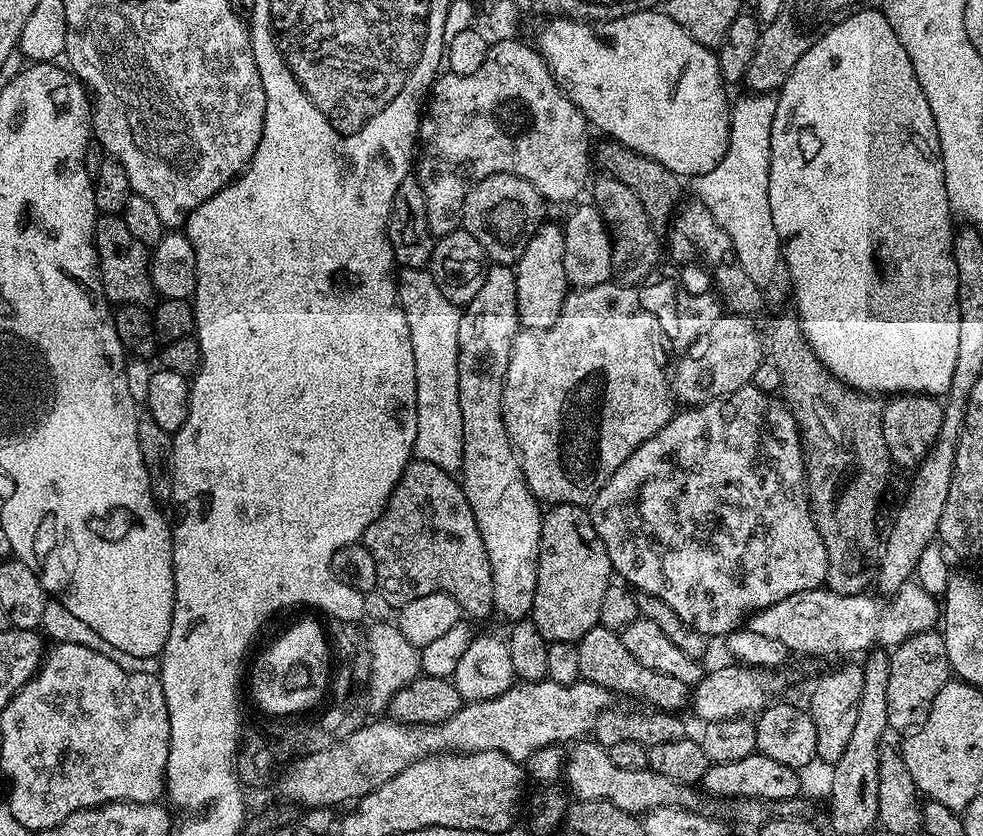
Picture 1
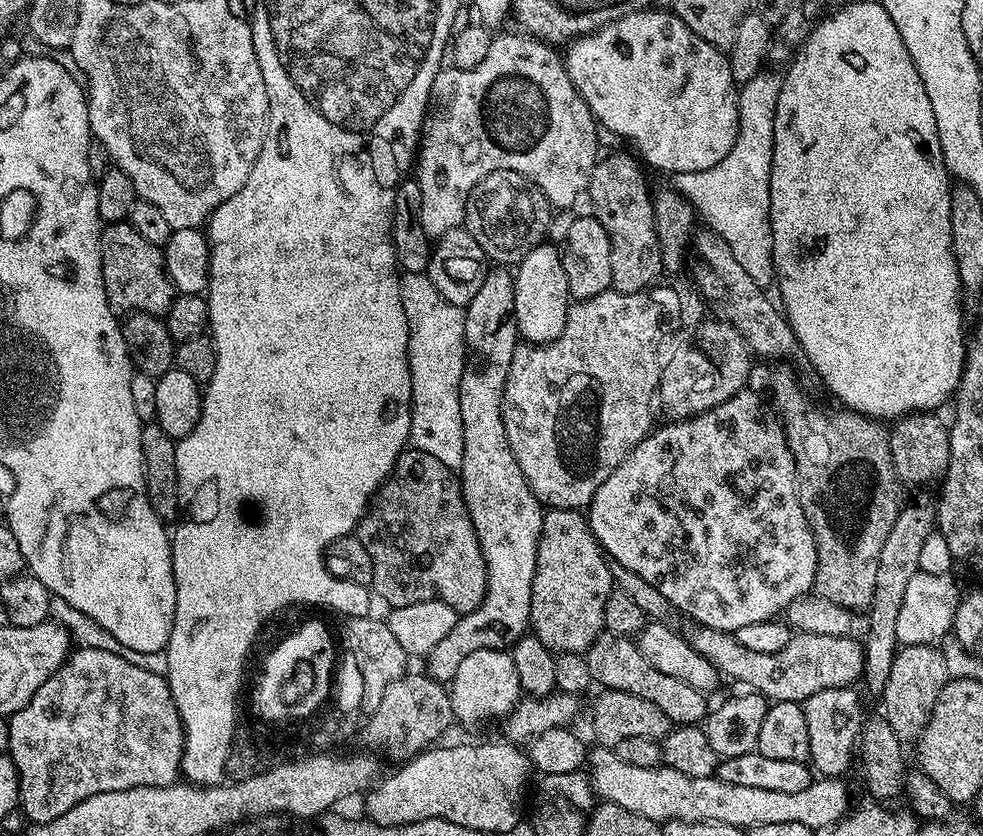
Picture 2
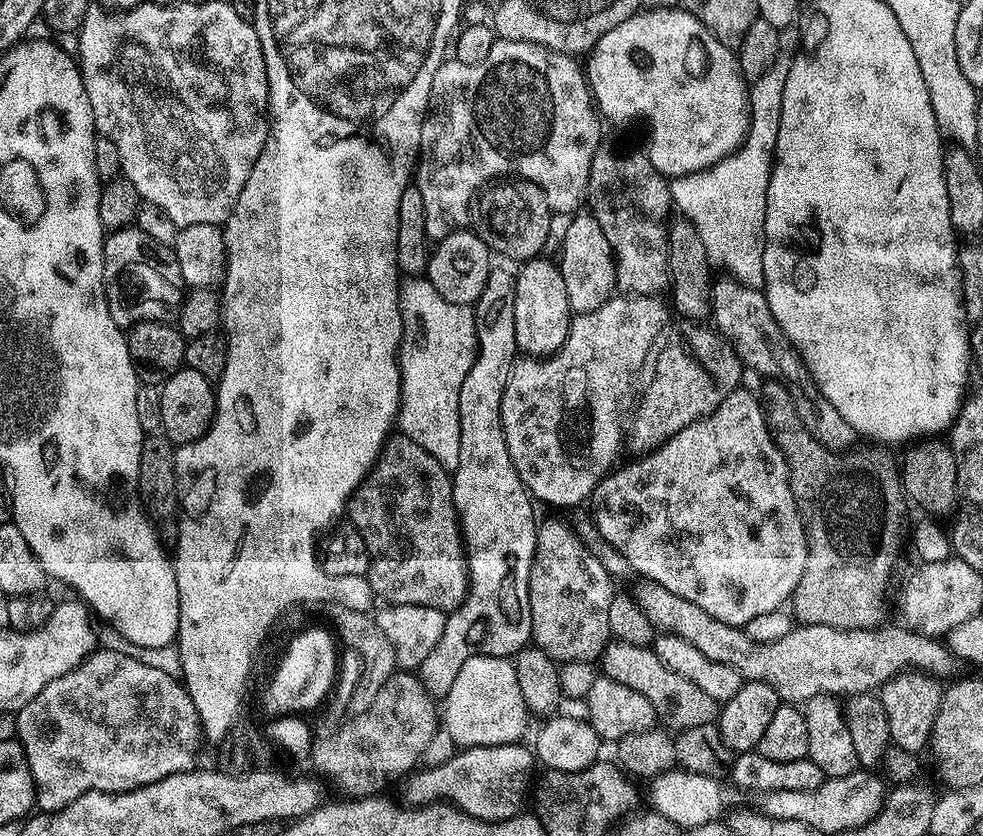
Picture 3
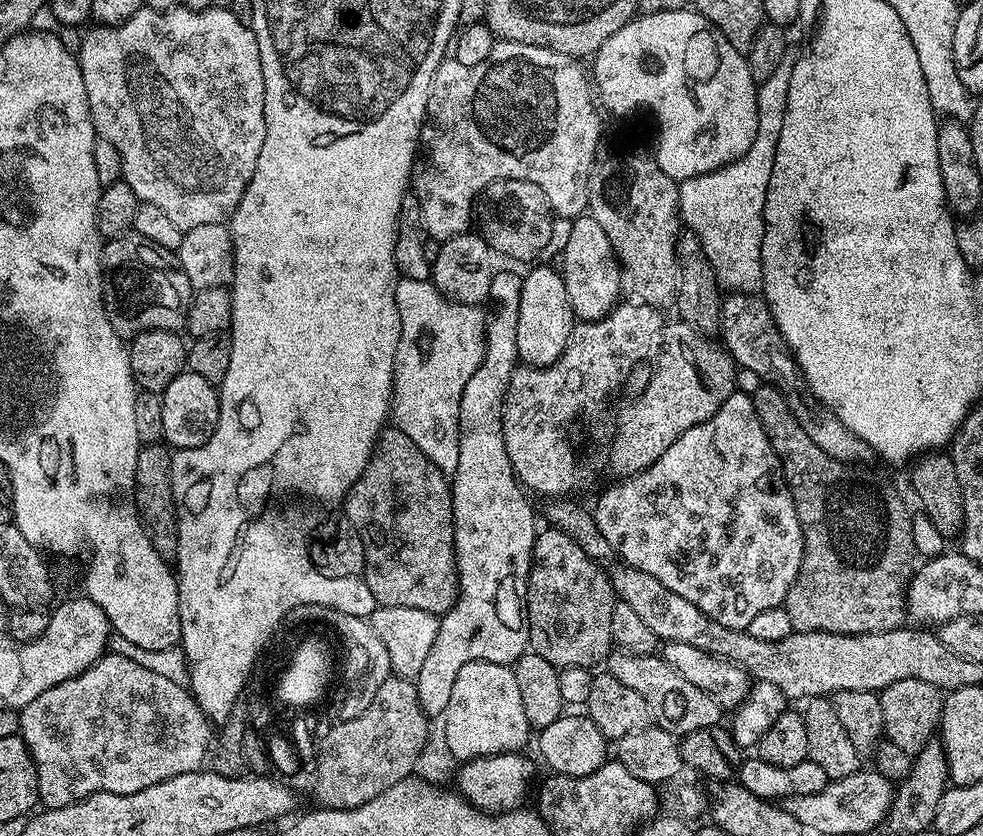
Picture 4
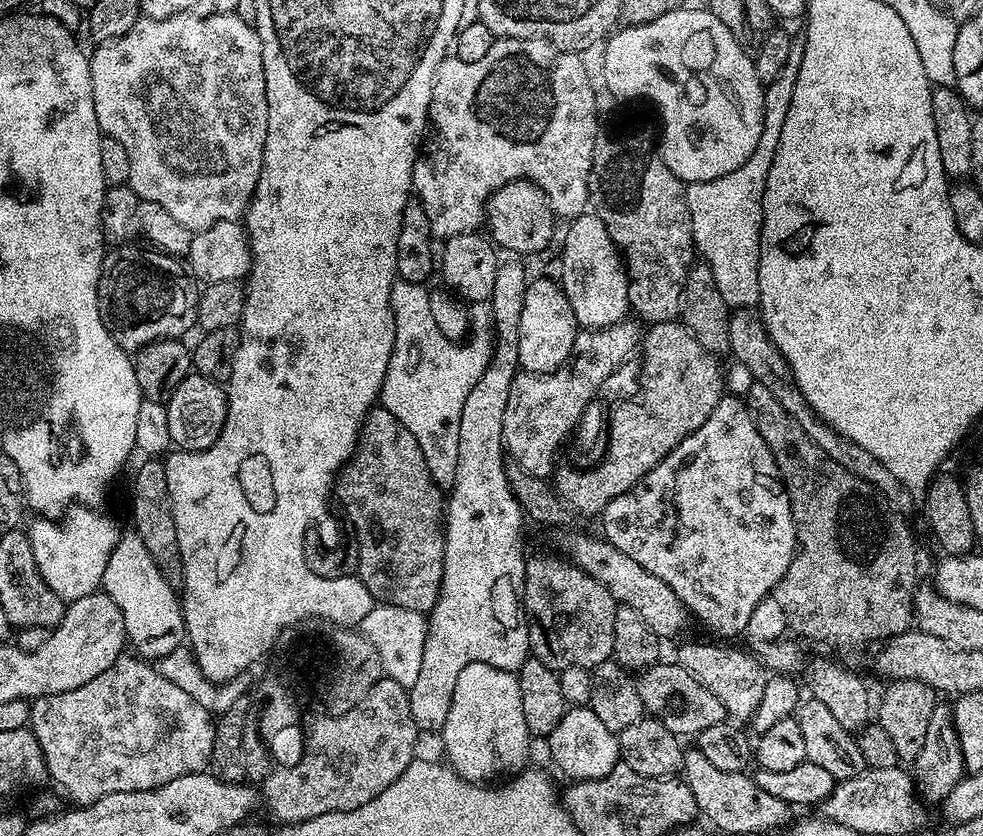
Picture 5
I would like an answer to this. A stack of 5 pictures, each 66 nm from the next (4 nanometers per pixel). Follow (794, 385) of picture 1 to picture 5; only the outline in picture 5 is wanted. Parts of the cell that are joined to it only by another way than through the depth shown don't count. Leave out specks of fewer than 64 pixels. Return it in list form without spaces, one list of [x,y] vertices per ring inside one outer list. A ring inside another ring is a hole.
[[[755,382],[749,385],[746,403],[750,418],[754,418],[762,442],[766,442],[770,454],[774,454],[776,472],[782,477],[784,489],[788,492],[790,510],[796,523],[796,557],[774,589],[776,600],[782,605],[782,610],[786,610],[788,632],[797,637],[805,636],[808,640],[821,640],[836,648],[864,648],[867,644],[879,645],[893,640],[909,631],[914,624],[912,593],[918,587],[916,540],[907,522],[900,517],[903,515],[891,503],[881,499],[876,489],[862,482],[862,478],[850,474],[846,466],[838,466],[826,450],[818,450],[818,446],[810,442],[810,434],[806,434],[790,414],[786,414],[782,402],[778,402],[766,386]]]

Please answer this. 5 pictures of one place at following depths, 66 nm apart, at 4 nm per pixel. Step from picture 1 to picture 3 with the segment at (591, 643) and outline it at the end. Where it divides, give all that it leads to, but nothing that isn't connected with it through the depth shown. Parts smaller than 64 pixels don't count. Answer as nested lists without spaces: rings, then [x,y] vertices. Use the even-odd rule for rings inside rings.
[[[613,639],[604,647],[598,668],[606,678],[614,678],[614,682],[622,682],[622,686],[630,686],[630,690],[644,695],[650,706],[654,706],[657,721],[673,733],[690,730],[690,726],[717,723],[718,702],[710,698],[710,694],[706,694],[699,686],[694,686],[694,682],[682,678],[682,674],[666,670],[666,666],[658,662],[658,656],[651,647]]]

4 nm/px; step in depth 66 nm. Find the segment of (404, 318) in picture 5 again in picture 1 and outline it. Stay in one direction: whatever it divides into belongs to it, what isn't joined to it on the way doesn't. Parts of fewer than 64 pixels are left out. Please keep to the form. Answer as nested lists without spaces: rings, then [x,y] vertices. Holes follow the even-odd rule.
[[[427,267],[400,268],[396,278],[396,297],[400,300],[406,326],[410,326],[410,342],[414,346],[414,378],[416,379],[416,405],[418,406],[418,434],[414,442],[415,459],[432,462],[442,470],[459,473],[464,466],[462,442],[462,406],[458,406],[458,322],[461,309],[434,282]]]

